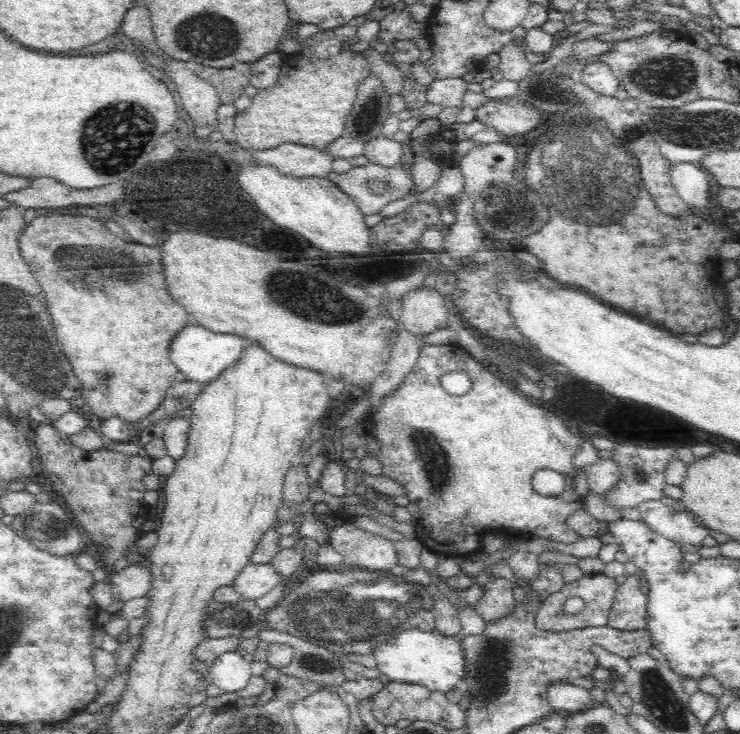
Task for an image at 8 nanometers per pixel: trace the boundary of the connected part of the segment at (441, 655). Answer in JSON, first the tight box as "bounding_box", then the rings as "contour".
{"bounding_box":[372,630,464,693],"contour":[[[438,630],[401,631],[395,638],[380,640],[374,646],[372,654],[381,674],[386,674],[391,681],[422,684],[436,692],[446,693],[454,686],[459,686],[464,674],[464,656],[460,638],[442,635]]]}

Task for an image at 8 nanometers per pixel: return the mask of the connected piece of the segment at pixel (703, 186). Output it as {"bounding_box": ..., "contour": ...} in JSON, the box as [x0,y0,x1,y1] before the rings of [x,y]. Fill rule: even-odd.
{"bounding_box":[670,162,710,208],"contour":[[[690,162],[676,163],[670,176],[677,193],[690,208],[708,208],[710,176],[702,166]]]}

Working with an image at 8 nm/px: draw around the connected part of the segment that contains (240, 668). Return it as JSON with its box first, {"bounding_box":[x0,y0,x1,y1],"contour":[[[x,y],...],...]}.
{"bounding_box":[208,651,253,692],"contour":[[[236,651],[217,656],[208,665],[211,682],[223,692],[238,692],[246,688],[253,675],[250,672],[250,663]]]}

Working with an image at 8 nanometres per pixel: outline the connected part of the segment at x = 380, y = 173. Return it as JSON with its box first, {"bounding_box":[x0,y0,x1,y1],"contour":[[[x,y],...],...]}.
{"bounding_box":[327,162,414,216],"contour":[[[402,162],[389,168],[368,163],[364,166],[352,167],[348,172],[342,174],[332,171],[327,176],[332,182],[336,183],[340,190],[343,190],[355,200],[357,207],[365,216],[369,216],[380,214],[382,208],[389,202],[406,198],[414,192],[414,179],[411,173],[411,168],[404,167]]]}

